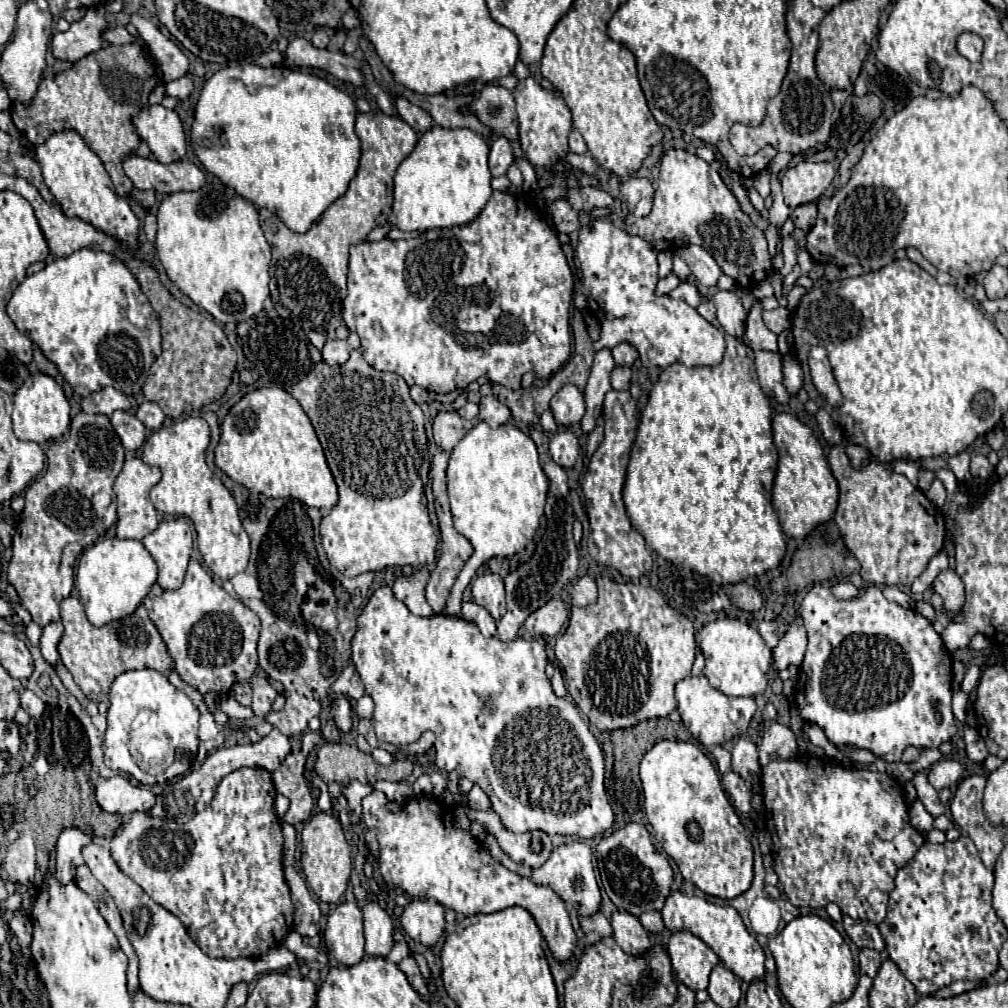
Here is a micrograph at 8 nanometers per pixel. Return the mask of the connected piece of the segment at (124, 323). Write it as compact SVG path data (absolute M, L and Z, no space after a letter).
M82 248L66 258L56 258L44 270L22 282L14 290L6 308L16 328L40 346L44 356L58 366L60 374L80 396L88 396L104 386L114 386L126 396L138 394L154 358L160 354L158 314L152 310L124 262L106 252Z

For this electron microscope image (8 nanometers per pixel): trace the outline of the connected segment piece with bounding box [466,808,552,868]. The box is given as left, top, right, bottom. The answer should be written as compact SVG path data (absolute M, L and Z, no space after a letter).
M466 808L468 810L468 816L472 820L478 820L480 824L486 826L486 830L496 836L500 848L518 864L524 864L524 866L530 866L530 868L538 868L542 866L550 852L552 852L552 842L550 842L550 836L546 832L524 832L524 834L516 834L516 832L510 832L500 816L494 812L494 810L486 810L486 812L480 812L480 810L472 810L472 808Z

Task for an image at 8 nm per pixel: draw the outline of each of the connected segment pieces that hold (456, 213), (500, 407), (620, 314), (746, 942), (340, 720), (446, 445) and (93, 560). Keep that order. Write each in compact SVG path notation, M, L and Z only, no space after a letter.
M432 126L426 134L420 136L414 152L398 166L394 176L394 224L404 232L424 232L430 228L450 228L462 226L478 218L486 202L492 196L492 176L488 170L488 144L468 128L442 128Z
M484 396L480 400L480 414L478 420L498 428L500 424L506 424L510 420L510 408L506 404L502 404L496 396Z
M594 220L580 228L575 257L582 276L582 294L588 298L588 308L602 326L594 350L630 342L646 368L666 368L678 362L692 368L722 362L726 350L722 332L683 300L654 294L658 252L646 240L622 232L608 220Z
M672 890L672 894L666 898L662 908L664 926L670 930L690 930L698 938L702 938L724 962L726 968L730 968L738 978L744 982L762 980L766 974L764 968L764 950L756 942L756 938L746 930L740 914L730 906L716 906L706 902L704 898L686 896L680 890Z
M338 696L332 704L332 710L330 710L336 726L342 730L342 732L350 732L352 728L352 706L350 706L350 700L346 696Z
M438 412L432 422L434 442L438 444L438 448L452 452L452 448L468 432L468 428L470 426L466 426L466 420L458 412Z
M100 538L88 548L78 562L76 586L80 600L86 608L86 616L94 626L104 626L112 620L130 616L156 582L156 562L140 540Z

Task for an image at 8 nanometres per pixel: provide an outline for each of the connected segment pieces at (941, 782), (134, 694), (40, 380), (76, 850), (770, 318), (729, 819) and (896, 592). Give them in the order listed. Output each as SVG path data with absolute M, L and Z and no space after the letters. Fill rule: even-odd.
M950 758L938 760L928 770L928 782L936 790L942 790L942 788L948 788L948 786L956 784L960 776L962 776L962 766L956 760L950 760Z
M132 670L120 674L110 688L108 728L104 738L104 764L126 772L140 784L164 784L190 770L198 752L198 718L194 702L168 682L158 670Z
M42 372L30 374L14 394L12 424L14 424L14 434L20 440L32 440L44 444L48 440L56 440L64 436L70 430L70 404L64 396L62 386L48 374Z
M66 828L62 830L58 838L58 856L56 856L56 880L60 884L68 884L74 880L76 868L84 864L82 860L82 846L90 842L90 836L80 832L78 828Z
M778 306L772 312L764 312L764 322L772 332L782 332L790 324L790 310Z
M662 740L644 754L640 780L644 812L654 828L654 836L676 862L680 874L708 896L730 900L744 894L754 878L754 850L710 758L692 742ZM690 820L698 824L700 838L688 834L686 824Z
M885 587L883 590L884 596L887 598L887 600L891 602L895 602L905 608L910 608L915 610L916 609L916 603L912 600L912 598L899 590L898 587Z

